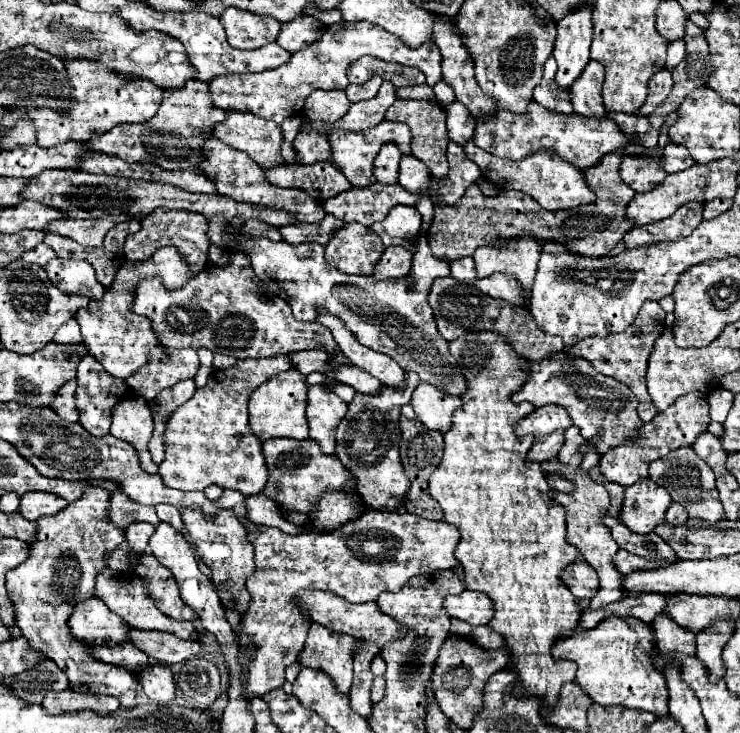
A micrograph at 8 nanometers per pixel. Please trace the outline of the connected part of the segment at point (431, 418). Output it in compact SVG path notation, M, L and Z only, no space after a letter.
M421 383L411 399L417 419L427 425L427 429L437 429L441 433L451 425L451 415L457 407L461 407L461 399L443 393L435 385Z

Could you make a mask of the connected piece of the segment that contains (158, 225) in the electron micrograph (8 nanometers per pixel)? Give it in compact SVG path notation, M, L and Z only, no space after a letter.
M157 209L149 217L141 221L141 231L133 233L125 241L125 259L127 261L145 261L161 249L163 245L173 245L179 249L183 257L187 257L187 263L191 265L193 273L199 273L207 265L207 249L209 249L209 239L207 239L207 219L199 213L189 213L189 211L163 211Z

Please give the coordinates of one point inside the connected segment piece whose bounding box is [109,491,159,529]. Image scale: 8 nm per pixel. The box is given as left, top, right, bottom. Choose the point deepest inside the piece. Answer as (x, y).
(123, 512)

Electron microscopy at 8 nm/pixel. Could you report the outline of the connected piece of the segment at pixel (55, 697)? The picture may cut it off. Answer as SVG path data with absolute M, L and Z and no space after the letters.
M51 691L47 693L47 697L43 699L43 709L47 709L47 713L51 715L59 715L59 713L69 713L69 711L83 711L89 707L89 697L75 693L75 691Z

